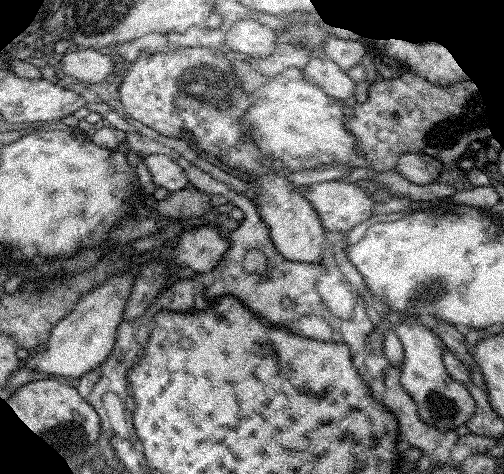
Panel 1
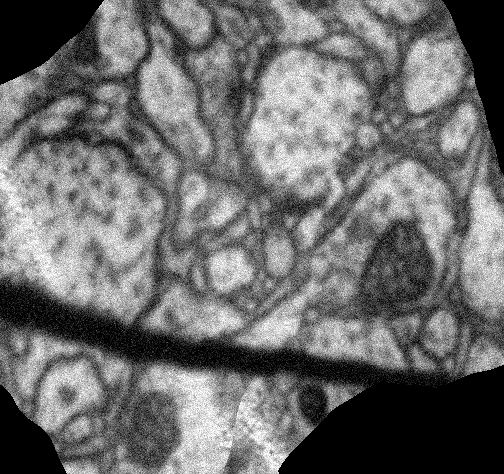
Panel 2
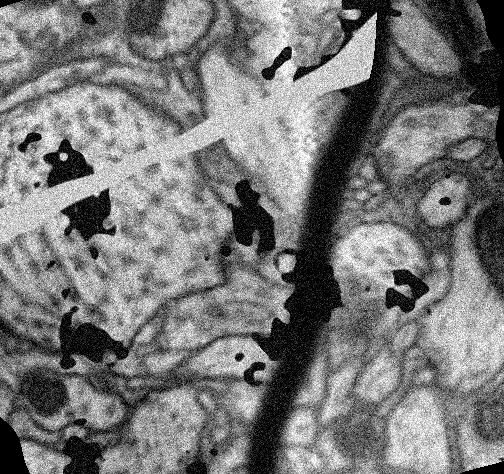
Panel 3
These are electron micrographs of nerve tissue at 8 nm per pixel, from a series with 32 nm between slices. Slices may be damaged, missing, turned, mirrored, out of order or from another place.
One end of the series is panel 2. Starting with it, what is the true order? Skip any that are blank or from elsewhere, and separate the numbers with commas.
2, 1, 3

